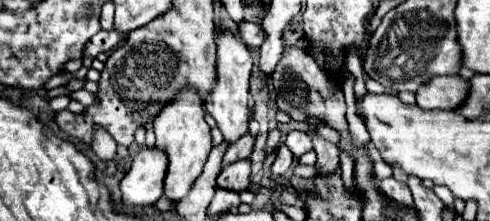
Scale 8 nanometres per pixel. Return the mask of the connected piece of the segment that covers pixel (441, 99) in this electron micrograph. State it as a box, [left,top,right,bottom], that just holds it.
[417,76,469,110]

